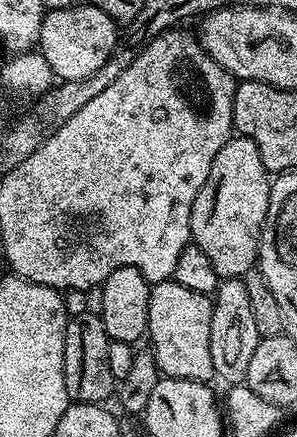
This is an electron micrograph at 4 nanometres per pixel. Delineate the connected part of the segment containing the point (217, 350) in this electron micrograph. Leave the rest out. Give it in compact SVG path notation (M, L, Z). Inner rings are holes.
M228 277L219 280L218 290L212 294L212 367L214 376L227 386L240 385L248 375L248 363L256 352L259 335L256 319L252 316L252 303L248 303L248 287L241 277Z

